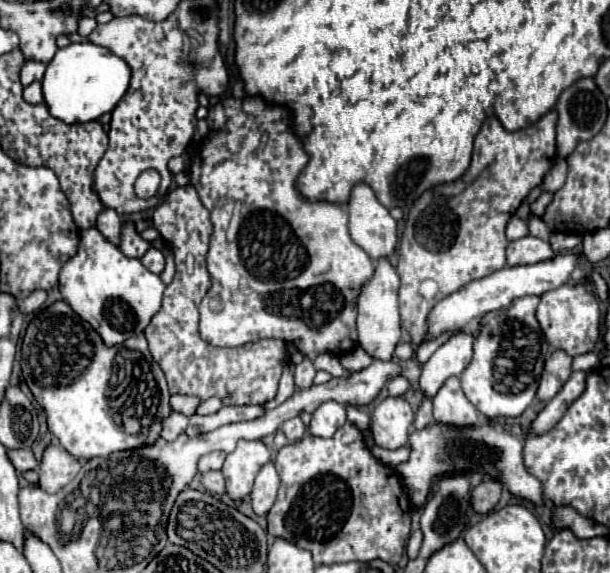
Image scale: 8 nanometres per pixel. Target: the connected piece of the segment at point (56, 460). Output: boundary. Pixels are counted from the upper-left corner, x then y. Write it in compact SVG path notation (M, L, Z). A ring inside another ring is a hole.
M51 444L45 448L39 464L39 486L49 494L59 492L77 476L79 470L81 462L75 456L71 456L65 448Z

